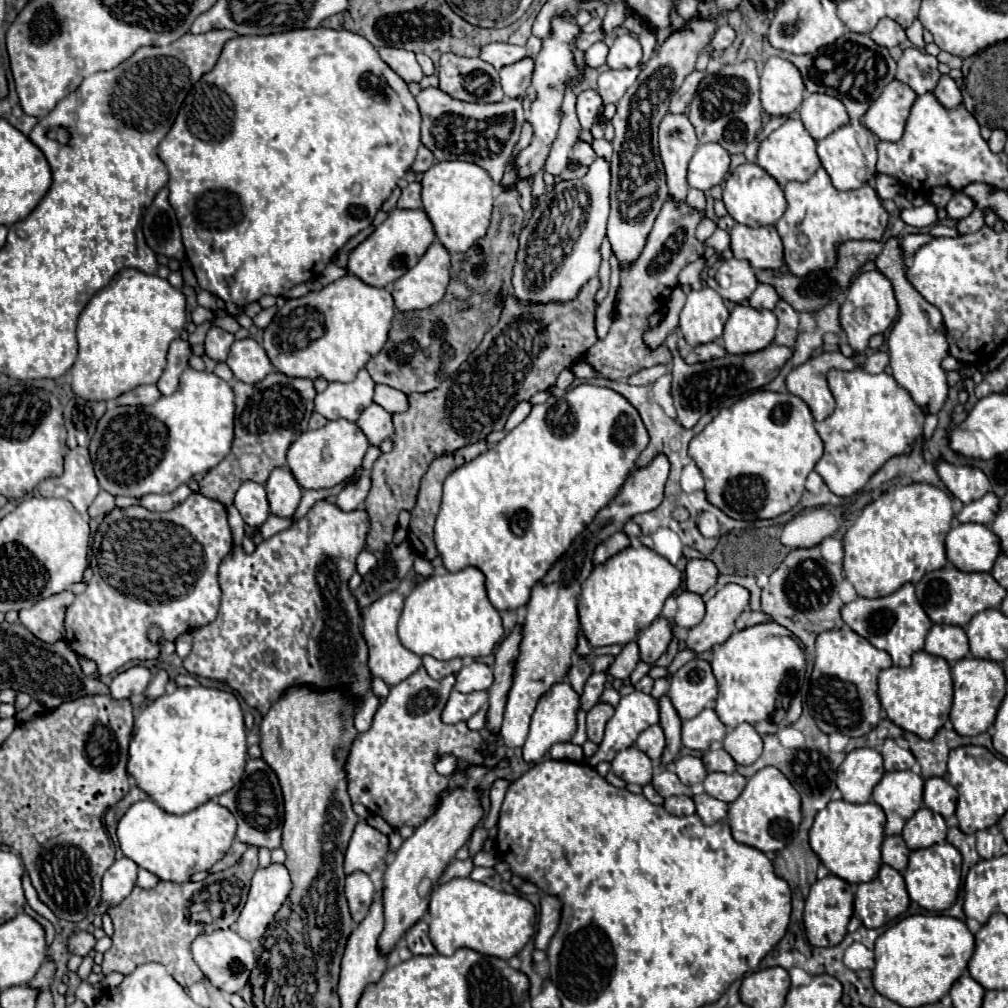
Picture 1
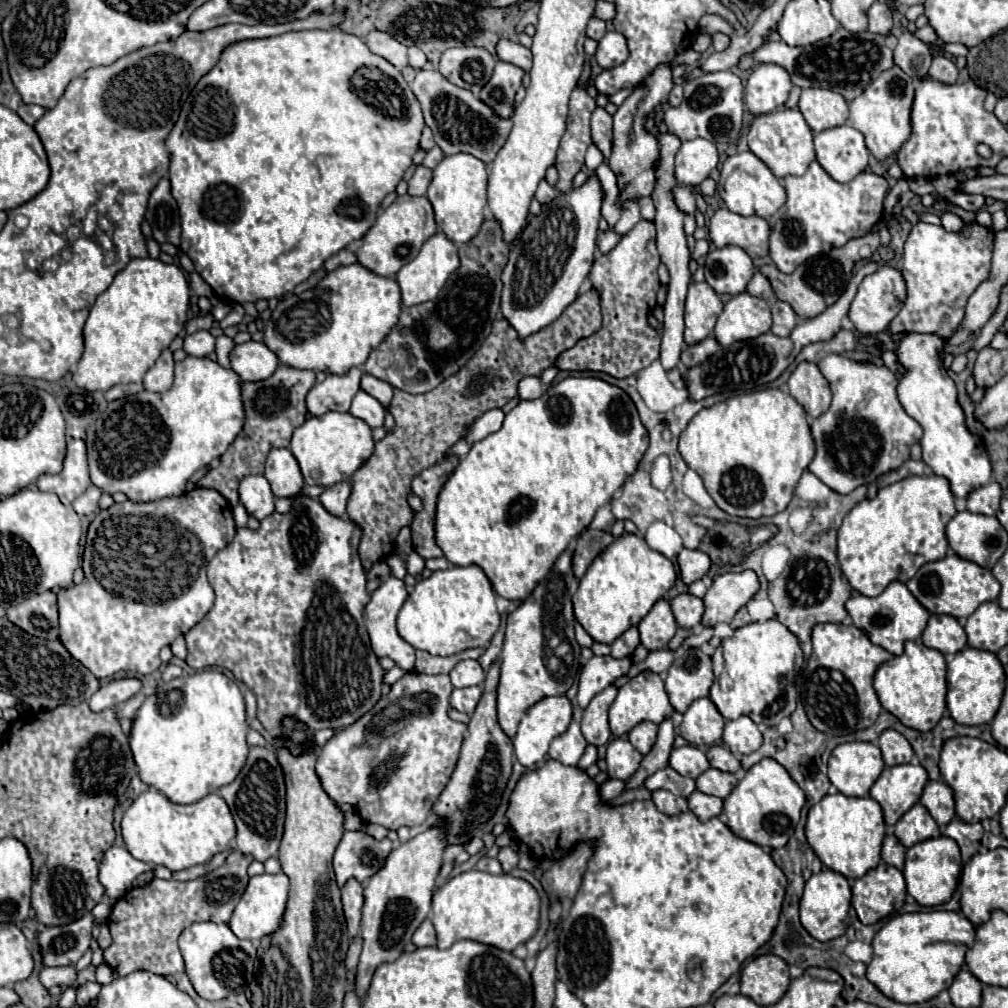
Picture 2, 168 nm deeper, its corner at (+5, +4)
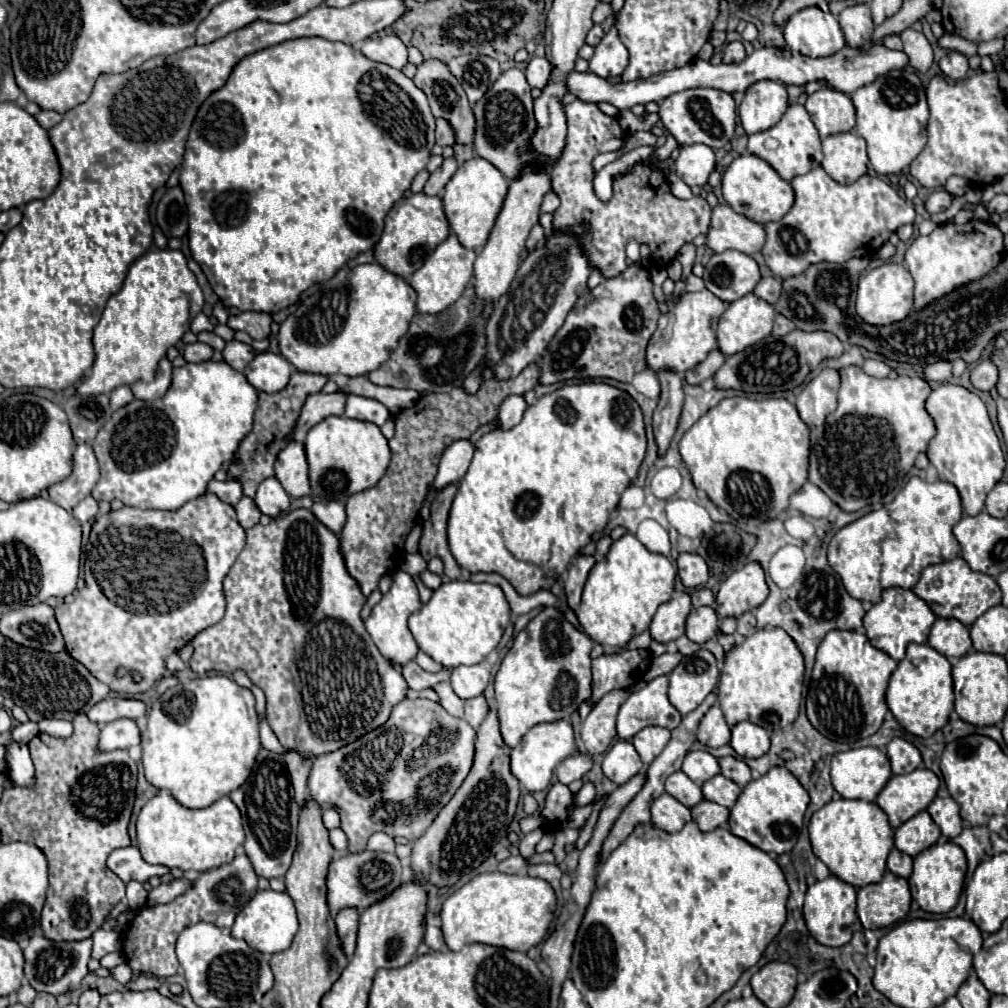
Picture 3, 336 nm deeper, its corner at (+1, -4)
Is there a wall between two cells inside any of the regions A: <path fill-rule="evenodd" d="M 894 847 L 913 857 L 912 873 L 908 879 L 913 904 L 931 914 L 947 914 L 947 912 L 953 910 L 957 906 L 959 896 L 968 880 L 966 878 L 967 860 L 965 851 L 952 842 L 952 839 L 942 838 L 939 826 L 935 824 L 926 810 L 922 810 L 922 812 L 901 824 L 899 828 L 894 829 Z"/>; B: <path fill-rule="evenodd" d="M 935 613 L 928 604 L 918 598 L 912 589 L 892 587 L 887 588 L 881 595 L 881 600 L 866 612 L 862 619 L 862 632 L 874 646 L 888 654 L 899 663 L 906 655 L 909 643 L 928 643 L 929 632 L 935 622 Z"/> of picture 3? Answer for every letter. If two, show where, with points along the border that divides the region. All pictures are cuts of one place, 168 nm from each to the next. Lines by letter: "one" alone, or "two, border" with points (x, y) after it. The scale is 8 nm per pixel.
A: two, border (941, 839), (927, 847), (913, 857)
B: one

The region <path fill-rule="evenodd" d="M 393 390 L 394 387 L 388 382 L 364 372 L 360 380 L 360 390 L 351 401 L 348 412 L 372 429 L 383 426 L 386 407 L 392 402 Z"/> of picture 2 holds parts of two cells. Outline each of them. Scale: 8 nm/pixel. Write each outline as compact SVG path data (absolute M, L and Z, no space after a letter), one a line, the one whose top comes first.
M364 372L360 380L360 390L364 390L376 400L379 400L383 407L388 407L393 398L394 387L384 380L379 380L375 376Z
M359 390L351 401L348 412L355 418L363 420L373 429L383 426L386 407L383 407L379 400L373 398L364 390Z

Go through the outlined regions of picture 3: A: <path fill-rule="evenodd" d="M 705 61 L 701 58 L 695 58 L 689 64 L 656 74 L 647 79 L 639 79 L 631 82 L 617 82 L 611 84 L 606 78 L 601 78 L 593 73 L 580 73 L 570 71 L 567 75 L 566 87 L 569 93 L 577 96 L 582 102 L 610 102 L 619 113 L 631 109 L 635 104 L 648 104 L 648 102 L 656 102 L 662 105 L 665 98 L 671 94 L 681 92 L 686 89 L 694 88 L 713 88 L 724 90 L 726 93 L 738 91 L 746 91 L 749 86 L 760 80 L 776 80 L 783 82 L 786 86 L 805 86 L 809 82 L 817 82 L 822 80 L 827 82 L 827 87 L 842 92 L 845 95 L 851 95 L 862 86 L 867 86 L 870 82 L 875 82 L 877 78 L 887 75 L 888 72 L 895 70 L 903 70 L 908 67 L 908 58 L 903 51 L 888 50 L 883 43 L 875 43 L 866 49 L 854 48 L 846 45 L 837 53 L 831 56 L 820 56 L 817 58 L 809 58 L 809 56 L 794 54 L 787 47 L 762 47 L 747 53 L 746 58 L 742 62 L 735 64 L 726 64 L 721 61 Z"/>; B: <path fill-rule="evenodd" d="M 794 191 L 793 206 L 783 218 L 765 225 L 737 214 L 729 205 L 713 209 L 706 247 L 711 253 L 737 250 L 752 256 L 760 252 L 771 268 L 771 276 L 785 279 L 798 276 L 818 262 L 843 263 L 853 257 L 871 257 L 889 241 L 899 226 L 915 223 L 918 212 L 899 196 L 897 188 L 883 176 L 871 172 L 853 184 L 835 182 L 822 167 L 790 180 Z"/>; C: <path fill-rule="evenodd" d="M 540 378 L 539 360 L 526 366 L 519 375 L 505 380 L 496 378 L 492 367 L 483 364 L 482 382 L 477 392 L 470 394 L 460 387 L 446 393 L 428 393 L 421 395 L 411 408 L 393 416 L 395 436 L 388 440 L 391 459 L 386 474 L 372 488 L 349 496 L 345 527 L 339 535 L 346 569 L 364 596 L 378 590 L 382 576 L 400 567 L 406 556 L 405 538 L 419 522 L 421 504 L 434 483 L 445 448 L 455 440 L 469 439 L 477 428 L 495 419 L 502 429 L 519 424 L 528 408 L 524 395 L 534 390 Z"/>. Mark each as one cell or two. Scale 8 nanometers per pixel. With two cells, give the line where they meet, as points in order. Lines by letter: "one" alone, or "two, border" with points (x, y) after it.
A: one
B: two, border (764, 225), (765, 240), (760, 252)
C: two, border (523, 395), (509, 395), (498, 407), (496, 418)

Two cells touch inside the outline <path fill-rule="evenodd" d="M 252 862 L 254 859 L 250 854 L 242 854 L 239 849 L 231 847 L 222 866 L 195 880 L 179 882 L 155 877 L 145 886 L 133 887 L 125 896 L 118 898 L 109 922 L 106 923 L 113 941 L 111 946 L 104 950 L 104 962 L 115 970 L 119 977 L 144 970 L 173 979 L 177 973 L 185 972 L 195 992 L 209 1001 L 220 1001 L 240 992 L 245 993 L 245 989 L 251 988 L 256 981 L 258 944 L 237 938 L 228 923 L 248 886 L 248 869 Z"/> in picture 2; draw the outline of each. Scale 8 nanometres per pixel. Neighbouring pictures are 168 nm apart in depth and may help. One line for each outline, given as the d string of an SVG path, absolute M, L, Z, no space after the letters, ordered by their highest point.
M231 847L222 866L195 880L179 882L155 877L145 886L133 887L125 896L118 898L106 923L113 941L104 950L104 962L119 977L139 970L171 979L177 973L184 973L184 958L178 948L181 931L194 922L229 923L248 886L248 869L252 862L254 859L250 854L242 854L239 849Z
M194 922L181 931L178 948L184 958L186 976L195 992L205 1000L220 1001L240 992L245 993L245 989L251 988L256 981L258 944L237 938L228 923Z

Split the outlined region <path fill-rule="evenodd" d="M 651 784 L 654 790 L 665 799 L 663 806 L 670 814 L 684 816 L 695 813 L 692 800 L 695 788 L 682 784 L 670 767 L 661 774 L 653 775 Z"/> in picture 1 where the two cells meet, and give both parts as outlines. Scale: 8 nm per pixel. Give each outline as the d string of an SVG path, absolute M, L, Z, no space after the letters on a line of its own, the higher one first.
M670 767L661 774L653 775L651 784L654 790L664 799L680 795L692 797L695 794L695 788L682 784Z
M680 795L665 798L664 809L674 816L691 815L695 813L695 805L691 796Z

